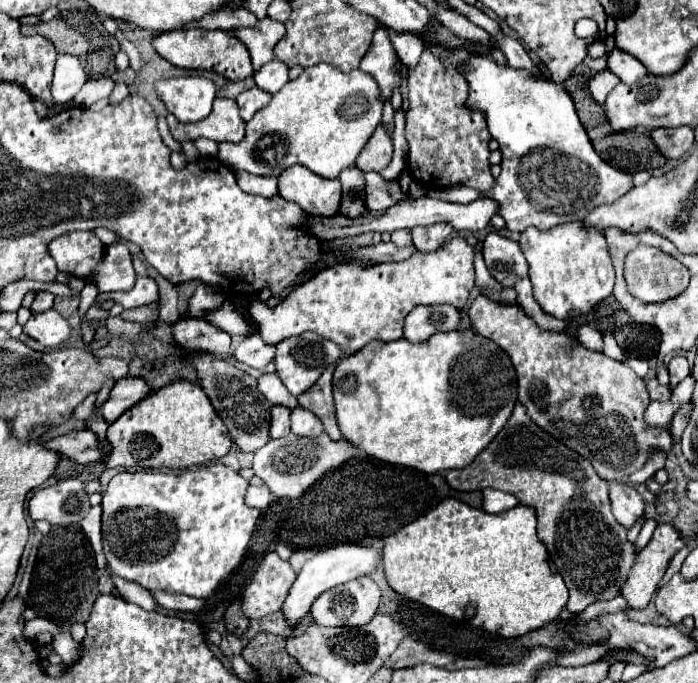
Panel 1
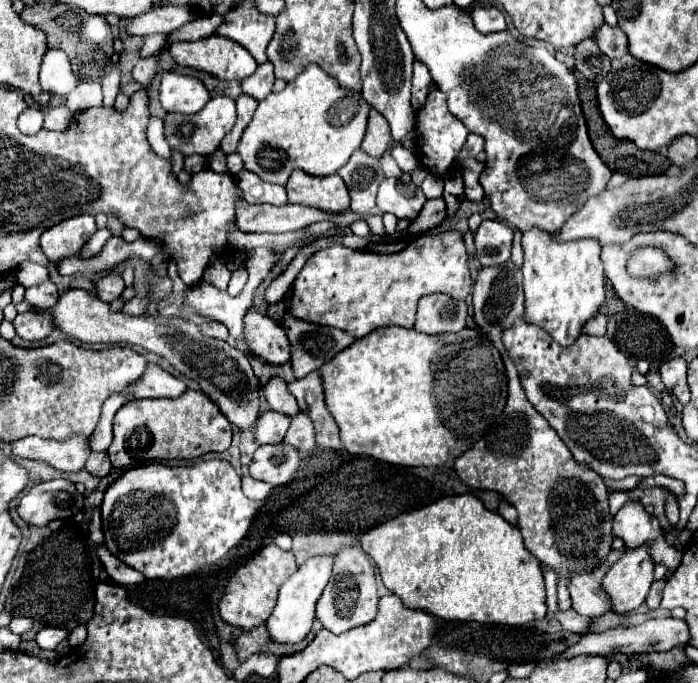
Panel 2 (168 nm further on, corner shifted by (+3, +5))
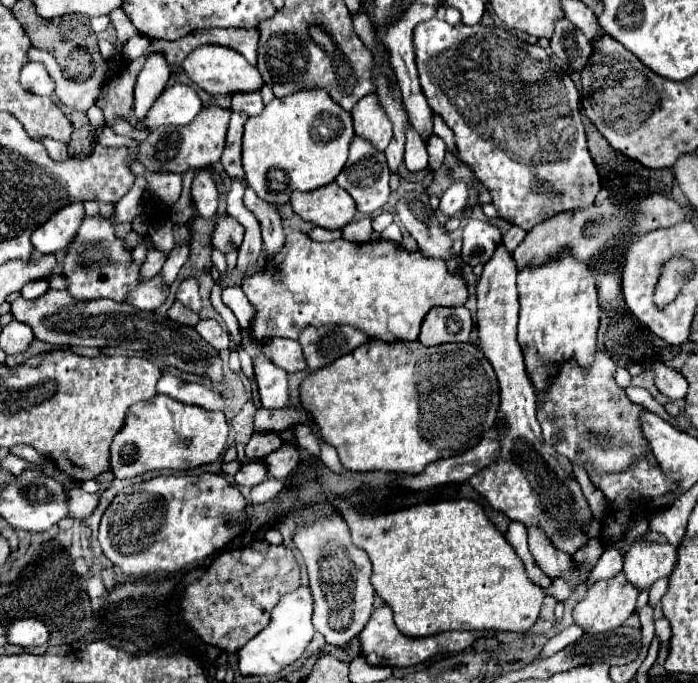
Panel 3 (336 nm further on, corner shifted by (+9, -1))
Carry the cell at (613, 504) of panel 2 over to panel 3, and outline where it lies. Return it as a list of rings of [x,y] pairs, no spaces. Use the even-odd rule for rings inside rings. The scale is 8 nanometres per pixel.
[[[527,527],[527,535],[529,535],[529,551],[533,553],[533,559],[543,569],[545,575],[549,575],[551,579],[561,577],[575,585],[585,583],[583,573],[573,567],[571,557],[565,555],[563,551],[557,551],[557,547],[549,543],[549,537],[545,535],[545,531],[541,531],[541,527]]]

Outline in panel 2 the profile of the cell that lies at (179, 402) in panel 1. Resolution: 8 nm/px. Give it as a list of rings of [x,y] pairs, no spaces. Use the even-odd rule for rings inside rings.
[[[187,389],[175,399],[135,399],[125,403],[113,419],[113,443],[107,449],[115,469],[149,459],[195,459],[231,445],[231,423],[215,403],[199,391]]]

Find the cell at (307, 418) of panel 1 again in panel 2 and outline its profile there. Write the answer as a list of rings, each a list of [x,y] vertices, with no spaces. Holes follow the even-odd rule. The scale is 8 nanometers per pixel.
[[[301,411],[295,417],[291,417],[291,427],[285,435],[285,443],[293,445],[301,451],[309,451],[315,447],[315,429],[313,429],[307,413]]]

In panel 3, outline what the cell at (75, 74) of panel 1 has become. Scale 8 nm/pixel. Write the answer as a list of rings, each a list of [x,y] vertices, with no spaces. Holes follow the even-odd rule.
[[[33,61],[25,63],[25,67],[21,69],[19,83],[35,95],[49,95],[51,97],[55,93],[55,83],[51,81],[43,63],[33,63]]]

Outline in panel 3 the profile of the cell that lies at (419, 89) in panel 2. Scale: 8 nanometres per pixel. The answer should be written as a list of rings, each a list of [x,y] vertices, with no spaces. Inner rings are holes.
[[[435,115],[435,135],[439,135],[445,143],[447,143],[447,149],[453,151],[453,155],[457,155],[457,147],[455,147],[455,135],[453,131],[441,121],[439,115]]]

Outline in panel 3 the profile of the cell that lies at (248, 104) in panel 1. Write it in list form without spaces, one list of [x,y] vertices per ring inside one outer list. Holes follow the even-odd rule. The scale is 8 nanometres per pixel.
[[[231,113],[231,123],[227,129],[227,145],[221,157],[221,165],[229,179],[245,181],[245,171],[241,167],[241,137],[245,121],[247,121],[245,113]]]

